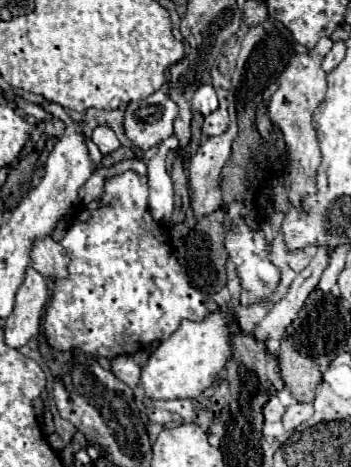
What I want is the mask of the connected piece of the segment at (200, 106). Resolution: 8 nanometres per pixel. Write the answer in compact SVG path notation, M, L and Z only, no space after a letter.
M205 84L205 86L201 86L195 92L195 96L193 96L193 108L197 112L201 112L203 116L207 116L213 110L217 110L217 94L215 94L215 88L211 84Z

